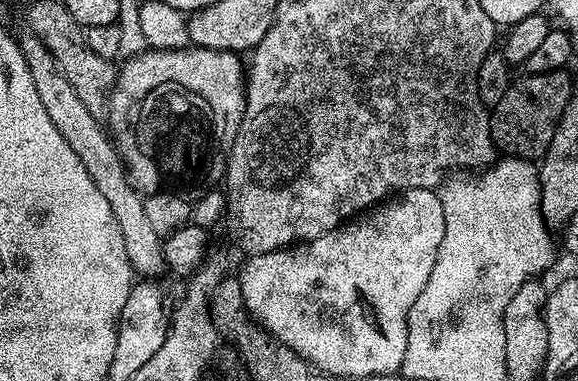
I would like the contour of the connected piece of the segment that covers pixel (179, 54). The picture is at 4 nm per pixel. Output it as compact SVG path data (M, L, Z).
M188 45L177 51L157 51L148 49L140 55L132 55L127 63L115 76L115 85L111 88L109 110L105 115L105 123L109 128L109 134L123 158L123 166L127 168L128 176L132 180L140 181L147 175L149 160L138 146L132 145L125 137L125 124L123 115L127 115L127 107L132 107L131 99L143 95L151 83L159 83L163 79L175 79L187 87L192 87L201 96L204 107L211 113L211 126L217 133L219 147L230 148L235 140L237 129L241 125L241 117L245 109L247 92L245 90L245 63L234 51L218 51Z

